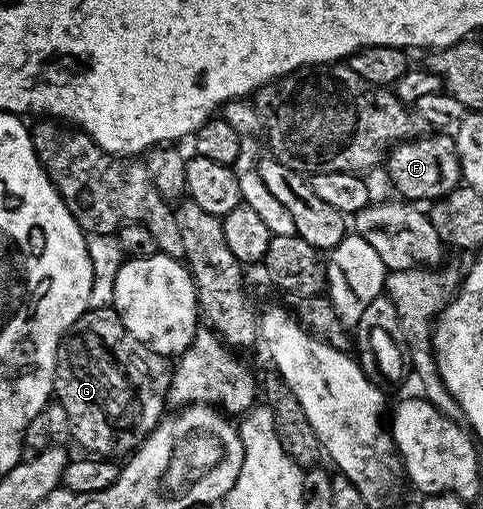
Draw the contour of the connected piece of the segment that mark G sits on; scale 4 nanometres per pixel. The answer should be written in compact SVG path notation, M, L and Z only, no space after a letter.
M111 306L96 310L88 308L61 340L55 361L54 397L68 412L71 438L84 446L91 456L127 456L140 446L147 435L164 417L163 406L168 405L167 390L171 387L172 371L164 355L153 352L137 340L119 319L119 313Z

